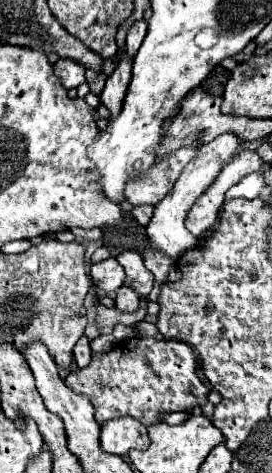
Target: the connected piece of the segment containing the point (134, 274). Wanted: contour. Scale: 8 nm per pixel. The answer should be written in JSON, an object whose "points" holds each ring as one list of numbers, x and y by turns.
{"points":[[126,250,116,260,126,270,126,282,124,284,132,286,142,298,146,298,154,286,154,274,144,266,142,256,134,250]]}

